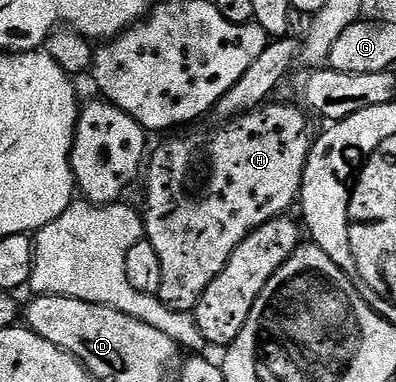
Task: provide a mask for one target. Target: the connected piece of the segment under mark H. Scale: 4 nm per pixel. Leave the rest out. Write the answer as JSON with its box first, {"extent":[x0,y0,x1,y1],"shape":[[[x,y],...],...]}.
{"extent":[142,102,310,312],"shape":[[[275,102],[257,106],[238,118],[225,121],[217,130],[196,130],[193,134],[162,143],[153,154],[151,151],[143,175],[148,191],[144,194],[142,217],[146,240],[154,252],[158,252],[158,264],[162,264],[158,296],[166,308],[174,312],[195,311],[202,292],[206,292],[214,276],[226,268],[234,248],[271,218],[287,215],[288,209],[291,206],[293,209],[299,199],[310,149],[308,122],[299,105],[283,106]]]}

